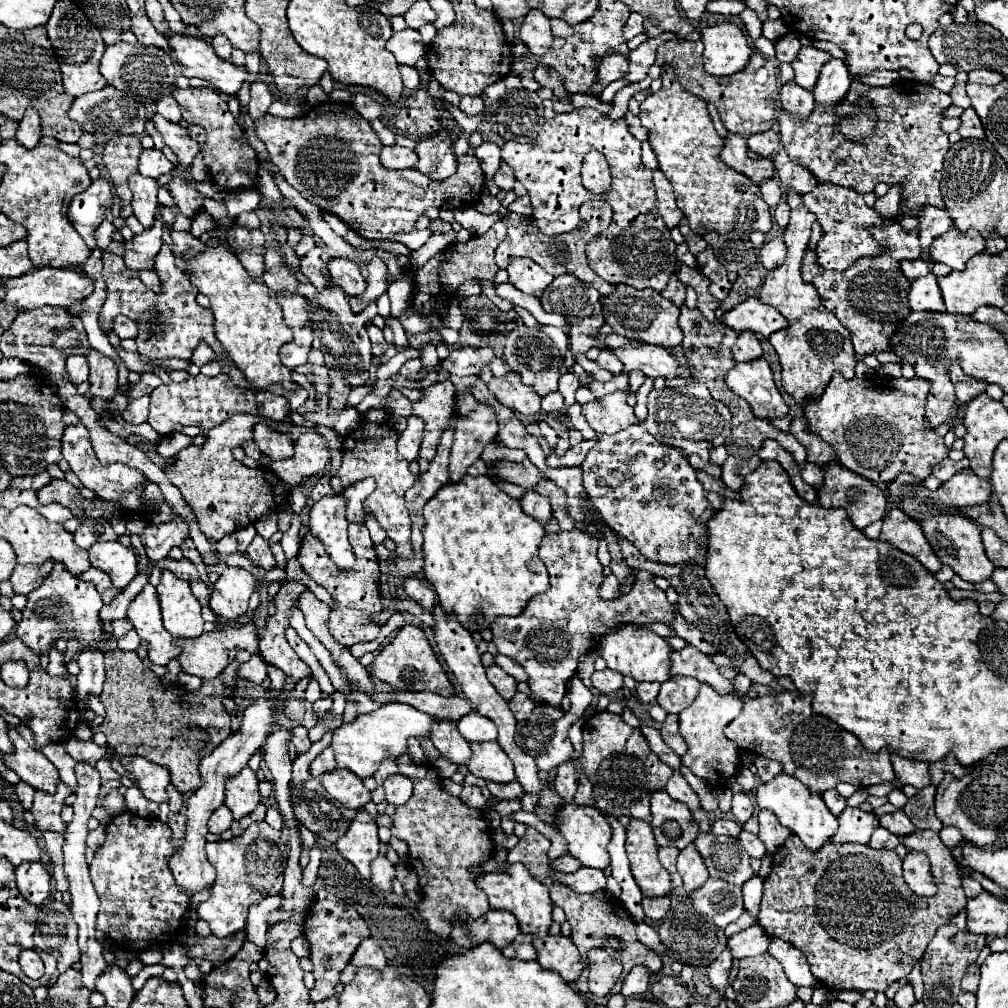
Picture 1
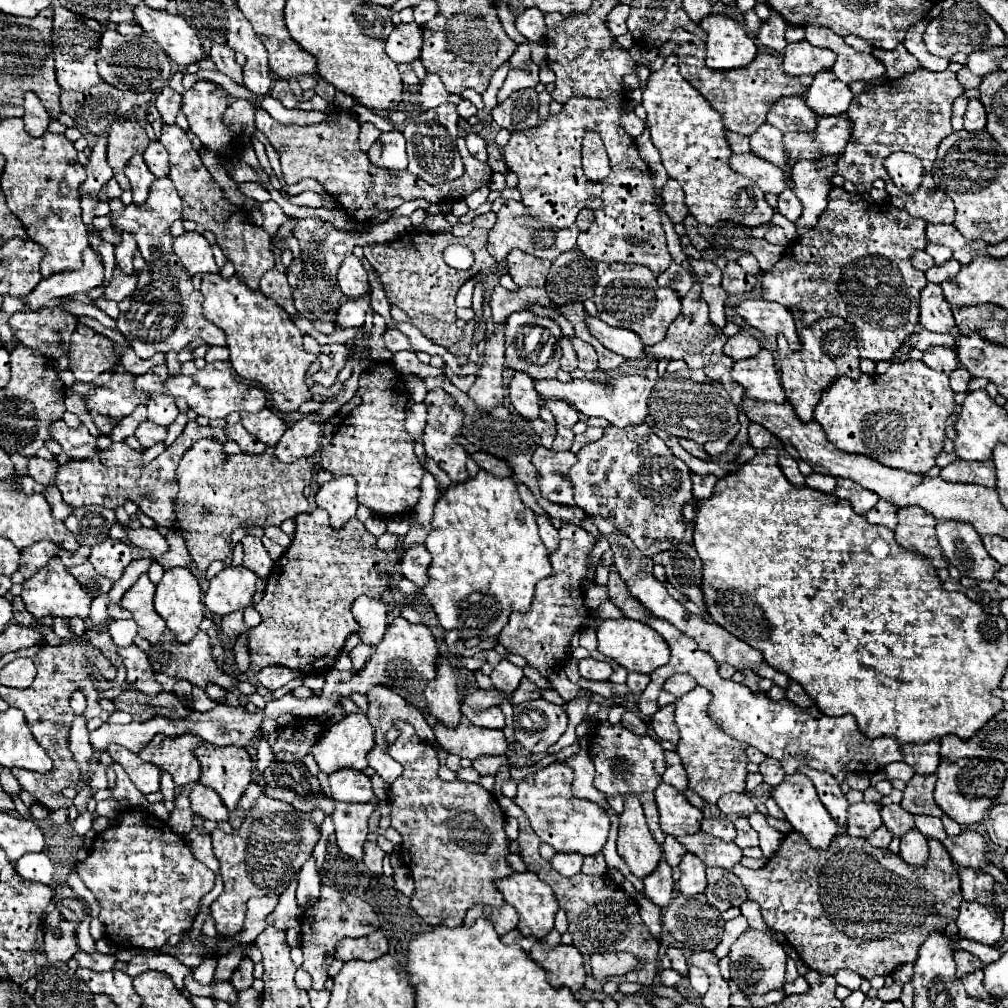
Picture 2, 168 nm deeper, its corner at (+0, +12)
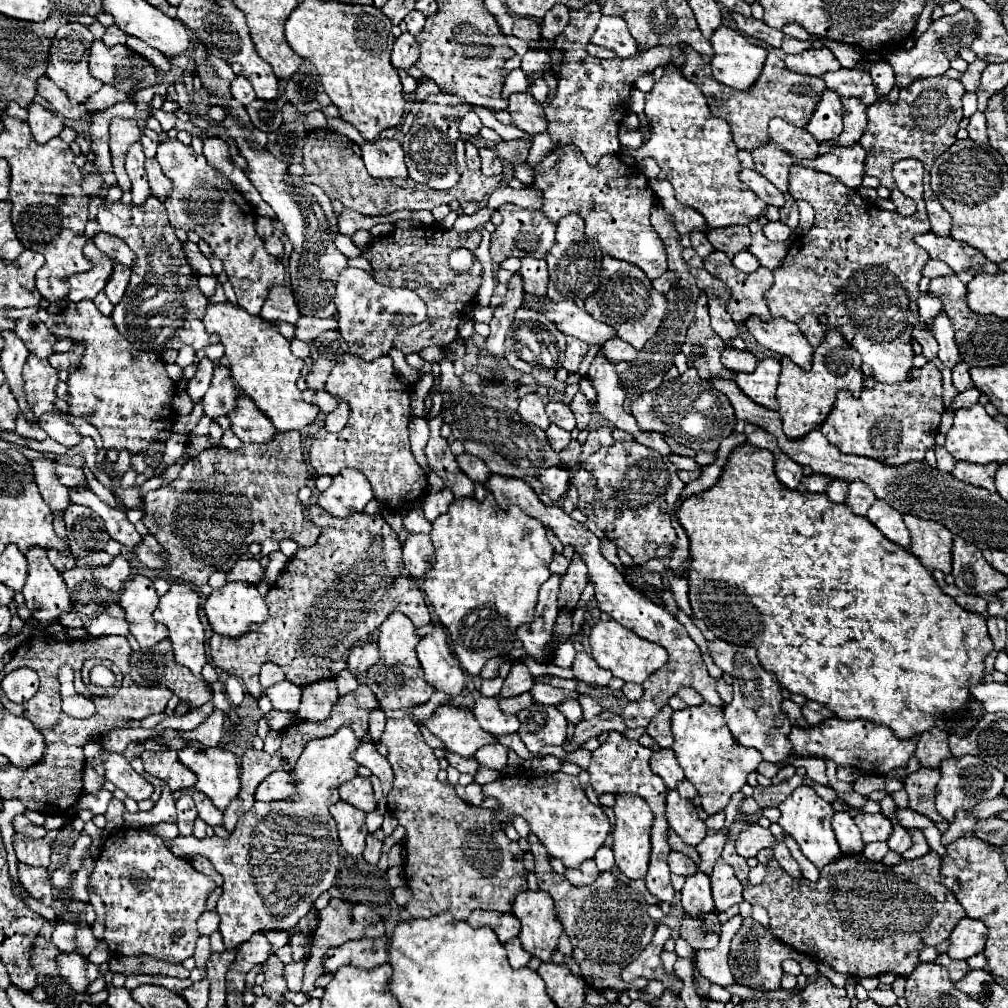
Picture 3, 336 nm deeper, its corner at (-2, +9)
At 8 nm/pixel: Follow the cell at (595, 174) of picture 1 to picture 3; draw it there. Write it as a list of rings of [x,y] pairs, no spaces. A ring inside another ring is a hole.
[[[591,2],[581,10],[571,10],[569,14],[571,18],[565,32],[557,36],[551,48],[551,70],[559,84],[553,100],[549,100],[549,106],[545,108],[545,118],[549,122],[553,144],[573,144],[583,152],[585,160],[595,166],[601,156],[617,154],[621,150],[617,134],[621,118],[629,110],[629,92],[635,78],[653,72],[657,66],[667,66],[669,62],[679,66],[685,56],[681,46],[655,46],[651,50],[637,52],[637,56],[631,58],[593,58],[587,54],[585,46],[601,18],[599,4]]]

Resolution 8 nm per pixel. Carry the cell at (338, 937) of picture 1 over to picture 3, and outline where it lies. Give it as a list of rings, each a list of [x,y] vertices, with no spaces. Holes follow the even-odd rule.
[[[333,898],[329,902],[329,906],[319,912],[319,926],[311,936],[313,946],[311,946],[311,956],[305,962],[305,980],[303,980],[303,992],[305,994],[315,990],[313,984],[321,976],[321,970],[323,970],[321,964],[323,964],[323,956],[325,956],[327,948],[339,946],[339,944],[343,944],[347,940],[355,940],[355,938],[385,938],[385,926],[383,926],[381,916],[371,906],[355,904],[355,902],[343,902],[343,900]]]

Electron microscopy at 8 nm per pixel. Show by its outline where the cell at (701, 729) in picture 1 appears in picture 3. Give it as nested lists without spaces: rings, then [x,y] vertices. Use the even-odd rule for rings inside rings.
[[[701,704],[673,712],[671,732],[675,736],[671,750],[675,752],[685,778],[697,788],[701,796],[701,808],[707,814],[717,814],[725,810],[731,796],[739,792],[741,786],[747,782],[747,774],[753,772],[763,760],[761,752],[757,752],[755,748],[743,748],[741,744],[737,744],[723,720],[723,708]]]

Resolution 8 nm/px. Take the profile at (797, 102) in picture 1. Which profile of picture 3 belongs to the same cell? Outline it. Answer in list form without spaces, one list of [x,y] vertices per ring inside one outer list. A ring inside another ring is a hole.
[[[775,118],[769,122],[769,134],[771,134],[771,140],[783,152],[789,152],[789,156],[795,158],[795,162],[819,156],[817,152],[819,144],[813,140],[813,136],[809,136],[805,128],[795,128],[789,122]]]

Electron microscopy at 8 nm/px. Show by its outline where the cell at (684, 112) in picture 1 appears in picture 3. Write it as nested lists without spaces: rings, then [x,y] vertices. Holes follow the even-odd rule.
[[[673,64],[665,66],[663,78],[645,96],[645,116],[651,126],[651,140],[633,152],[620,151],[619,159],[636,165],[646,157],[657,160],[663,178],[675,188],[675,198],[683,206],[695,208],[705,216],[709,228],[749,224],[763,214],[765,204],[739,180],[741,164],[731,128],[725,120],[711,116],[701,90],[685,80]]]

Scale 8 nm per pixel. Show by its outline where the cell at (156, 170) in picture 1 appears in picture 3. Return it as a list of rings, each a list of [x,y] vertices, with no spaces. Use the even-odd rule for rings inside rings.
[[[147,158],[145,160],[145,172],[147,172],[147,178],[149,178],[149,186],[151,186],[153,196],[157,196],[163,202],[167,198],[167,192],[171,190],[169,178],[163,176],[163,170],[157,164],[155,158]]]

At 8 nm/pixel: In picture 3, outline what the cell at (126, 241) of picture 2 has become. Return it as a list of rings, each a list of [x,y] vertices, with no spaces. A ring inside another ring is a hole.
[[[115,264],[113,274],[111,274],[111,278],[109,278],[109,282],[107,282],[105,290],[103,290],[105,296],[113,304],[117,304],[123,298],[123,292],[127,290],[127,284],[129,284],[129,274],[131,274],[131,268],[121,266],[121,264]]]

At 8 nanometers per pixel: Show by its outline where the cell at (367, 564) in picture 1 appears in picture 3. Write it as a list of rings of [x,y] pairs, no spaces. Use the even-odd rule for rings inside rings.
[[[309,504],[307,518],[321,528],[321,536],[313,546],[297,550],[297,554],[287,562],[285,570],[279,574],[277,582],[267,592],[269,620],[259,628],[259,632],[251,632],[241,638],[225,640],[223,636],[213,634],[213,638],[209,640],[213,664],[241,678],[245,692],[251,694],[255,700],[265,694],[259,684],[259,668],[265,662],[281,666],[285,680],[297,686],[335,678],[347,664],[349,648],[353,648],[353,644],[363,644],[383,622],[383,606],[397,606],[397,610],[403,612],[417,628],[431,622],[431,614],[423,602],[421,590],[401,564],[399,536],[391,530],[391,526],[381,514],[369,516],[365,512],[355,512],[347,518],[335,518],[329,516],[321,506]]]

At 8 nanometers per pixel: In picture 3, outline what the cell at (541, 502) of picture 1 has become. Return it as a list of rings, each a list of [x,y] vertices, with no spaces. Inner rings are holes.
[[[555,554],[553,562],[551,562],[551,566],[549,566],[551,574],[559,574],[559,576],[565,576],[567,568],[569,568],[569,560],[567,560],[563,554]]]

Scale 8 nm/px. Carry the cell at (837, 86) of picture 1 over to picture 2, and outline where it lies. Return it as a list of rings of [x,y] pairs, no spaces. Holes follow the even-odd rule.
[[[823,69],[815,75],[811,87],[807,89],[807,105],[819,115],[841,115],[847,111],[849,103],[853,99],[853,93],[849,91],[843,81],[839,81],[831,69]]]

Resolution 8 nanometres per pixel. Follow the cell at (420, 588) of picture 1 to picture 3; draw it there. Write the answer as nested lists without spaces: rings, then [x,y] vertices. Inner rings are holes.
[[[409,534],[403,544],[403,564],[409,570],[411,578],[421,578],[435,560],[435,548],[431,536],[427,534]]]

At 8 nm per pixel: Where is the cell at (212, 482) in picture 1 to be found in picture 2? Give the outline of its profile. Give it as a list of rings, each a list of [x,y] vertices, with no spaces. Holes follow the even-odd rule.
[[[197,441],[181,457],[177,467],[179,495],[175,501],[177,527],[183,531],[187,549],[201,571],[211,561],[225,561],[231,553],[231,531],[237,527],[281,525],[299,513],[307,513],[309,503],[303,489],[311,483],[311,467],[307,459],[295,463],[277,461],[273,447],[260,454],[229,455],[221,441]]]

